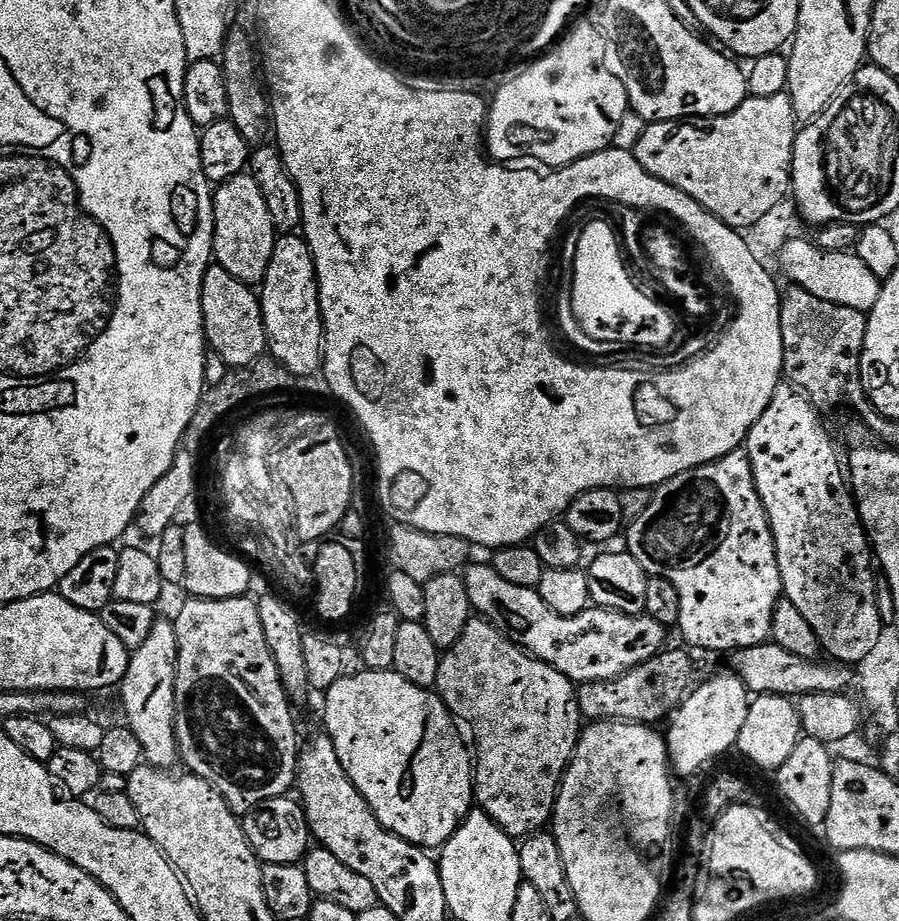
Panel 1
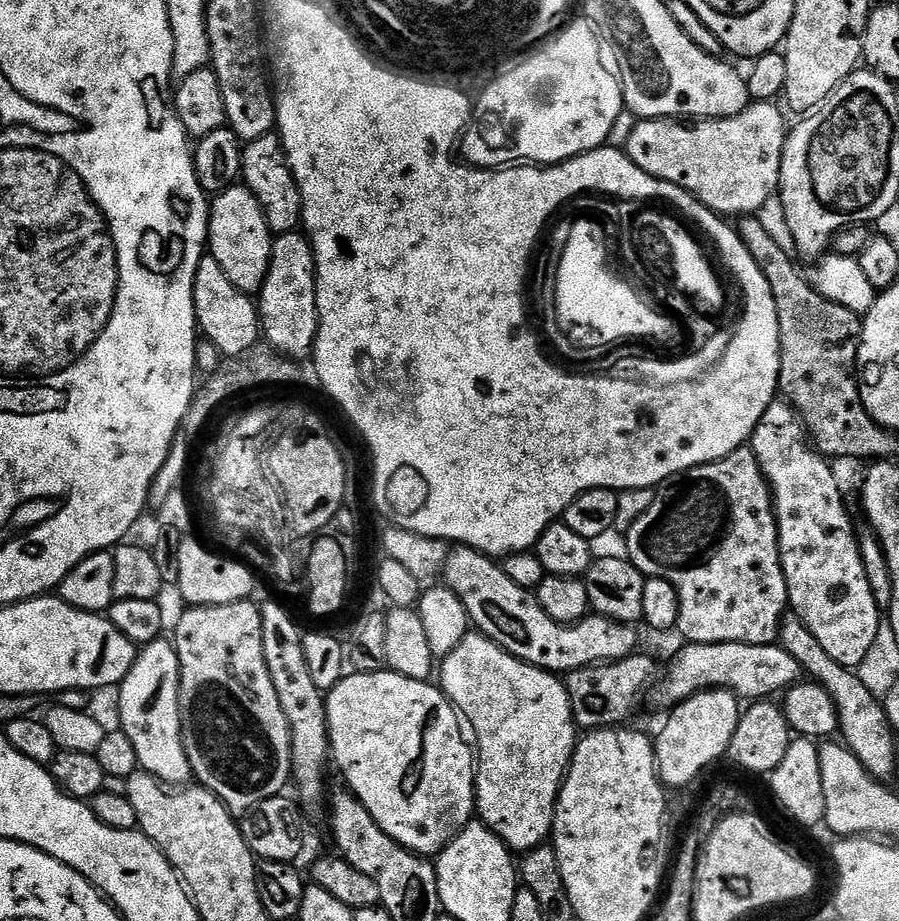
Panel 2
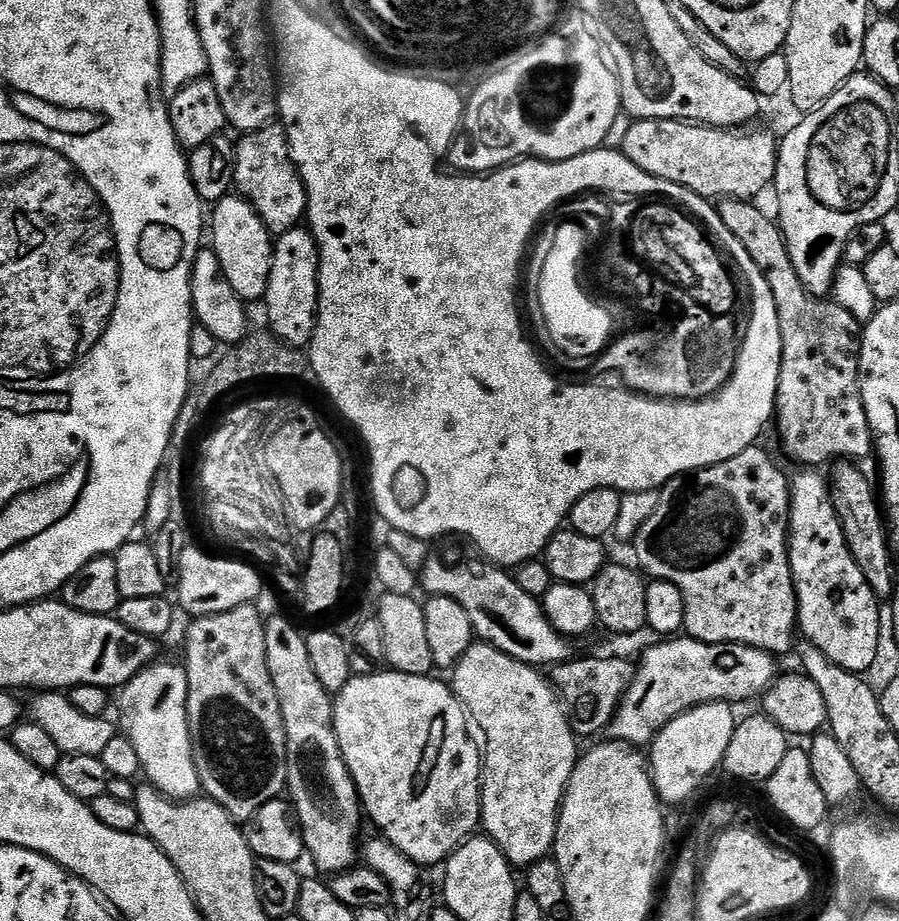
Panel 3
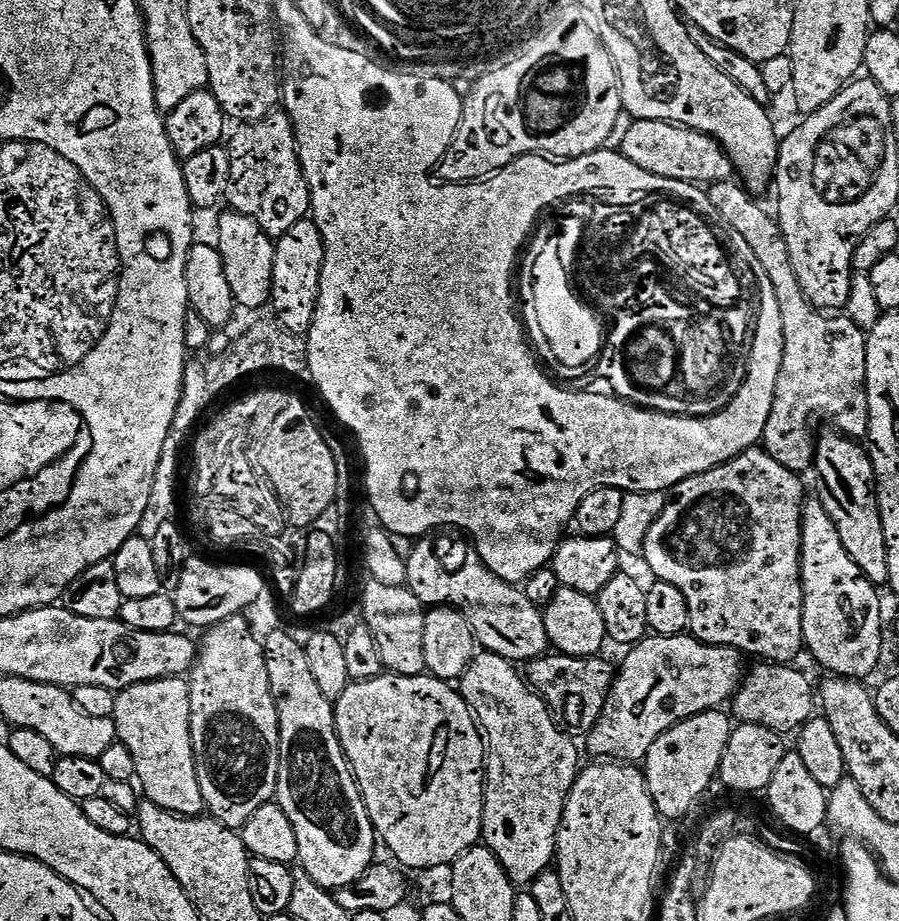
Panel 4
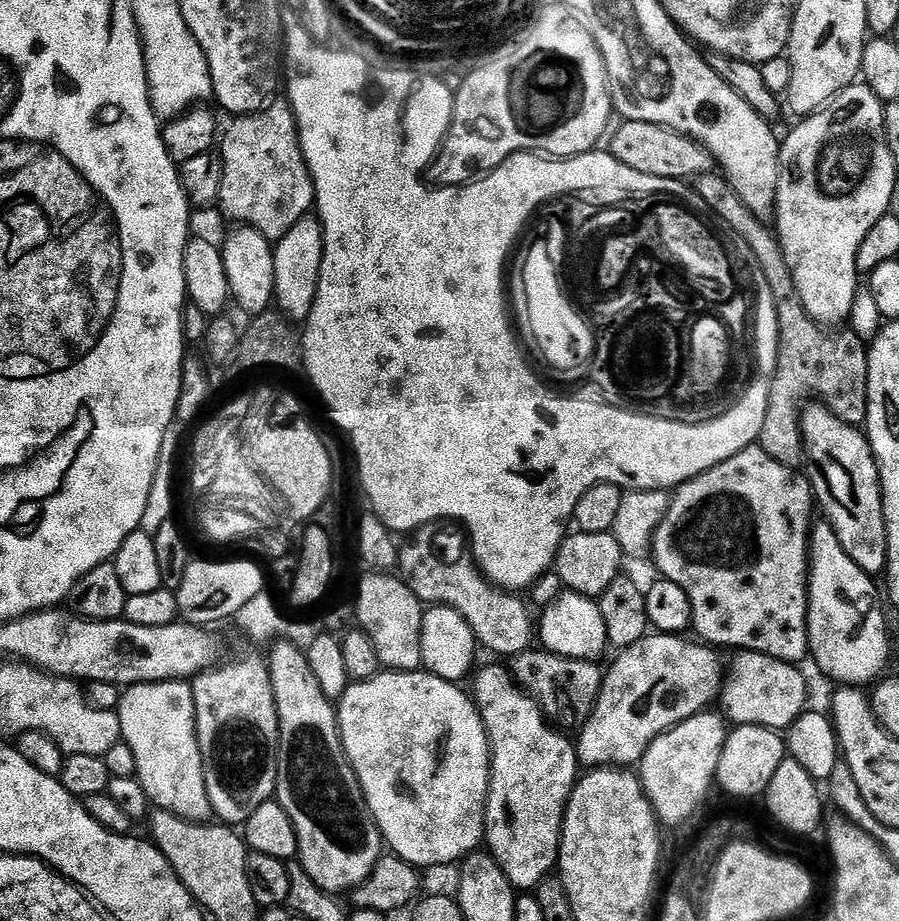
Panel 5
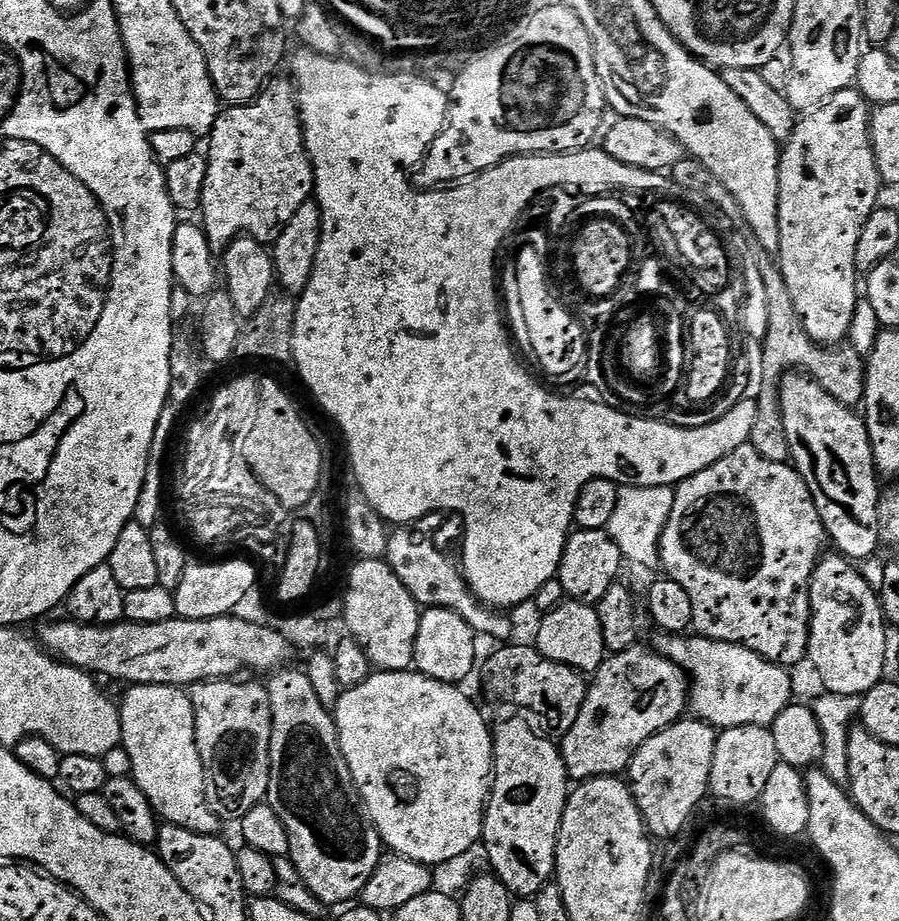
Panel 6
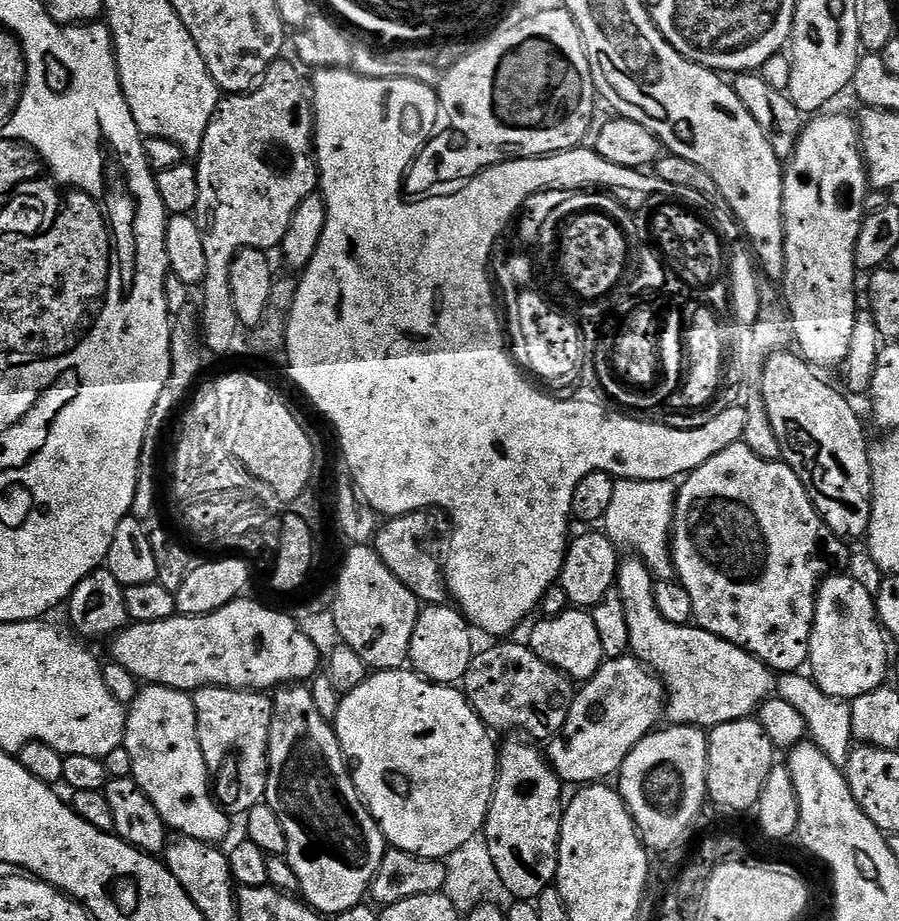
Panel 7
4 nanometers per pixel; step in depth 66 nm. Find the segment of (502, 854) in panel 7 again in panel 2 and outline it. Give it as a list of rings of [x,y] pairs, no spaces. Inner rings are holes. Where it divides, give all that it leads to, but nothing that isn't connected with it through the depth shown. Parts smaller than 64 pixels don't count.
[[[475,630],[469,631],[468,635],[462,638],[462,642],[458,642],[456,649],[448,656],[443,657],[441,664],[444,665],[441,668],[439,665],[438,668],[439,687],[452,703],[452,707],[466,721],[470,732],[470,727],[472,727],[472,732],[476,735],[476,744],[474,740],[474,748],[478,753],[476,760],[476,812],[479,819],[513,853],[532,852],[551,837],[552,823],[556,817],[556,802],[560,799],[560,787],[564,785],[564,778],[568,774],[568,765],[572,763],[572,751],[578,743],[578,729],[572,718],[572,707],[568,691],[564,688],[564,680],[559,675],[546,672],[543,668],[535,668],[533,664],[527,664],[526,661],[518,659],[517,656],[512,656],[505,648],[495,644],[489,636],[484,636]]]

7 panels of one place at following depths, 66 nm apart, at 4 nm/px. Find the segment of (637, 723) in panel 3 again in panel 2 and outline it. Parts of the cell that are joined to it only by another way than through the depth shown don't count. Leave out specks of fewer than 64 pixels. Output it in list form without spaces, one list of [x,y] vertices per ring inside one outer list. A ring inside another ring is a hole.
[[[779,643],[774,644],[688,644],[666,668],[654,697],[660,704],[675,706],[700,692],[723,688],[744,702],[764,702],[779,697],[793,684],[801,683],[802,673],[798,662],[786,654]],[[668,672],[668,673],[667,673]],[[664,680],[664,681],[663,681]],[[660,688],[660,689],[659,689]],[[777,695],[777,696],[776,696]]]

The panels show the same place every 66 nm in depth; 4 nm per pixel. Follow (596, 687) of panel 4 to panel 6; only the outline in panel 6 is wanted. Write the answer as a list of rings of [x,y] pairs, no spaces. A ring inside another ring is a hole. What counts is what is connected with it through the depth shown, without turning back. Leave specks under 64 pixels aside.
[[[516,643],[497,647],[500,649],[485,662],[484,669],[482,664],[479,672],[484,692],[496,700],[505,700],[508,704],[525,708],[529,712],[527,715],[549,737],[563,738],[573,728],[574,722],[578,722],[578,714],[582,714],[589,681],[585,673],[546,658],[535,646],[528,645],[527,648],[524,644]]]

